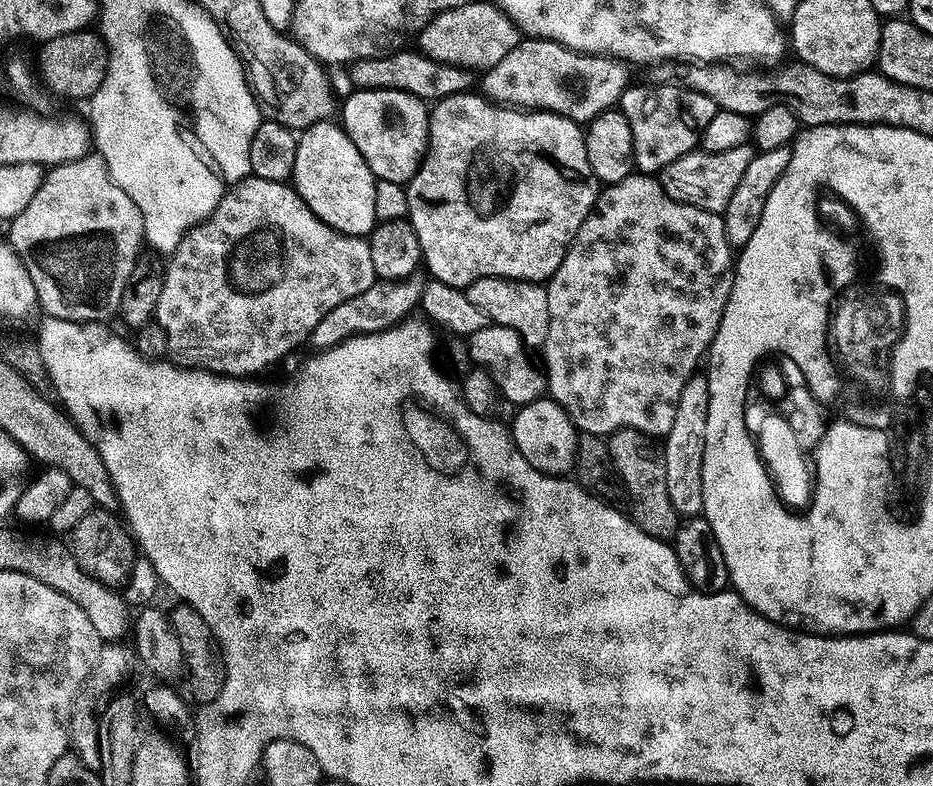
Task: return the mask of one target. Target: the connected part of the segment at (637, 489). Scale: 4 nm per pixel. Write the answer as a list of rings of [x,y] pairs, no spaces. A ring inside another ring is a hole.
[[[620,428],[607,437],[607,441],[612,464],[621,485],[626,489],[626,500],[628,496],[632,503],[630,515],[633,522],[654,538],[665,542],[675,541],[682,518],[674,510],[674,502],[670,502],[670,494],[666,490],[666,462],[657,441],[633,428]]]

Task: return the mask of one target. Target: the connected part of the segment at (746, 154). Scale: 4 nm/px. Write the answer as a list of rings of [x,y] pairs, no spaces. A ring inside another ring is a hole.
[[[751,143],[742,146],[734,146],[734,150],[722,150],[721,152],[705,152],[693,150],[670,162],[658,174],[658,181],[664,193],[683,204],[698,206],[707,212],[723,213],[734,190],[738,187],[738,181],[742,174],[746,174],[746,166],[750,166],[754,149]]]

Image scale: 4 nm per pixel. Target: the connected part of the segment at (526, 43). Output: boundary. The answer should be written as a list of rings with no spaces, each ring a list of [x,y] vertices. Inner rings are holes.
[[[524,38],[506,58],[483,73],[483,91],[501,104],[553,112],[584,126],[599,112],[619,105],[620,96],[630,87],[628,71],[629,65],[614,56],[575,52],[558,42]]]

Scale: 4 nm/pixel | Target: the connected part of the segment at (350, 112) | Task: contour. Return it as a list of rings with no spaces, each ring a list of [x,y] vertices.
[[[366,89],[353,91],[353,96],[342,100],[344,132],[358,146],[358,154],[366,158],[366,166],[377,180],[407,185],[420,168],[424,153],[428,150],[429,105],[398,89]]]

